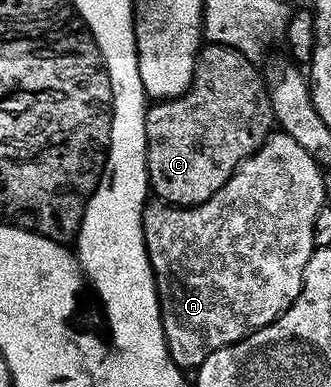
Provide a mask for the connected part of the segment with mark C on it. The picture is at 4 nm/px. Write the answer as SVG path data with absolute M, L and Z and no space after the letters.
M205 45L199 52L192 82L188 90L179 98L156 100L147 107L144 116L144 131L146 132L146 156L148 157L148 185L151 193L159 201L167 202L169 206L177 208L200 206L206 200L210 200L210 196L214 196L214 192L218 192L218 188L222 188L222 184L226 184L226 180L230 180L230 176L242 164L242 160L246 160L254 154L258 147L267 140L268 135L273 133L274 119L272 116L272 101L268 95L269 83L266 78L263 78L256 71L256 66L257 63L253 59L247 58L242 51L235 50L232 46Z

